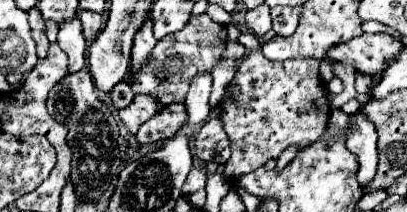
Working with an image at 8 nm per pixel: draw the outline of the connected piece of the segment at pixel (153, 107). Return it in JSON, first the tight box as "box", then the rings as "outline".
{"box":[119,94,157,134],"outline":[[[143,94],[135,96],[131,106],[119,110],[119,118],[121,118],[121,122],[127,126],[127,130],[131,134],[137,134],[141,124],[145,124],[145,120],[153,118],[155,114],[157,114],[157,102],[155,102],[155,98],[143,96]]]}

